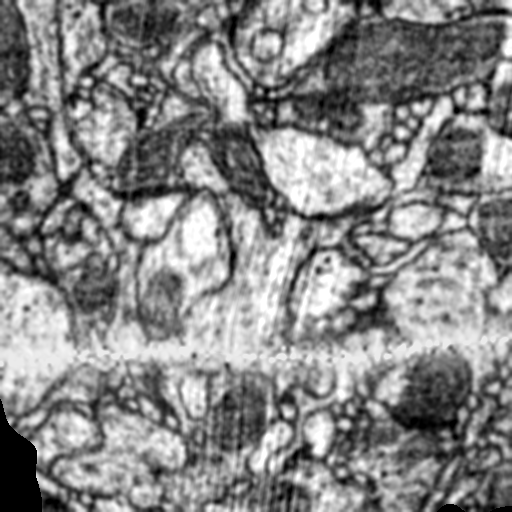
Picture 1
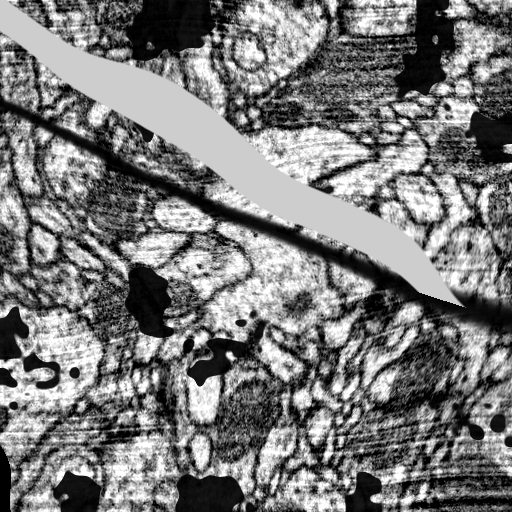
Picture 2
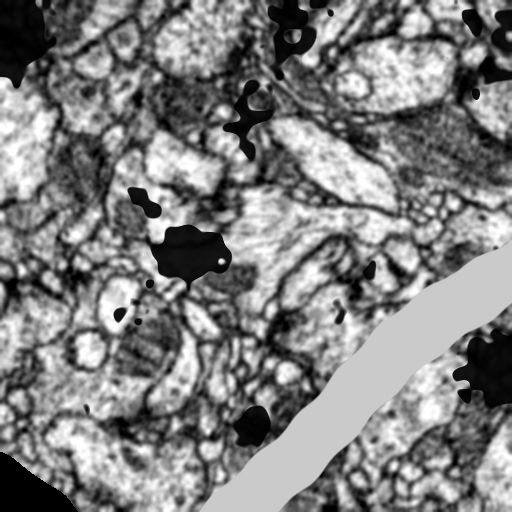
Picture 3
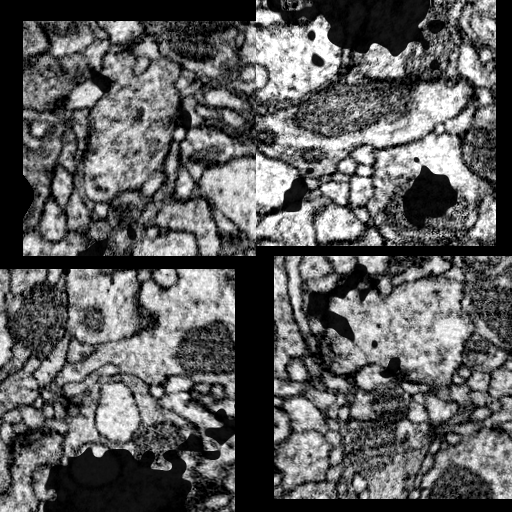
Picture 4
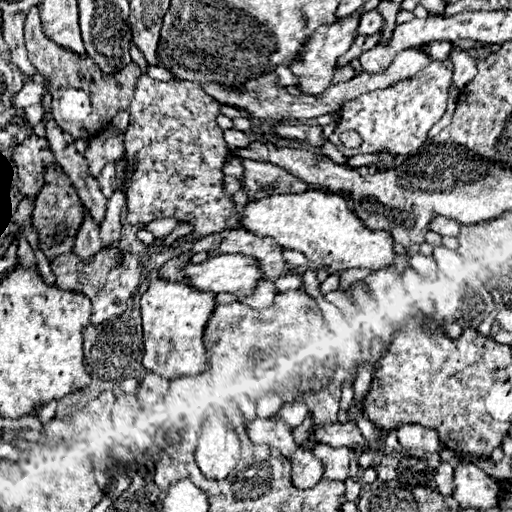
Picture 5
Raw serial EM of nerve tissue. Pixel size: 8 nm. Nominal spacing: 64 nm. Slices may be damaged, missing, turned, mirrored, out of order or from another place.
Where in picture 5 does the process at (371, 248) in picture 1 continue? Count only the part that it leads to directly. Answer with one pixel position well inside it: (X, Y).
(466, 305)

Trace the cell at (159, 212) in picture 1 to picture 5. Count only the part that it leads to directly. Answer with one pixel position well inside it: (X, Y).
(222, 273)

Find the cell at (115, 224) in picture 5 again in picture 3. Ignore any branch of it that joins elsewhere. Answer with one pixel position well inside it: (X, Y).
(124, 86)

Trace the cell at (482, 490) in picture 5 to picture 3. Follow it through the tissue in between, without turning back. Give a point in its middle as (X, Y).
(358, 482)

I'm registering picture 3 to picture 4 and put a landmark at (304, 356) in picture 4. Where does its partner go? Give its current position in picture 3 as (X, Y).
(255, 318)

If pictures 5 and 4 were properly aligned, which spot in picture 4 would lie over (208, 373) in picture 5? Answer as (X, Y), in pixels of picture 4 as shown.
(124, 340)

